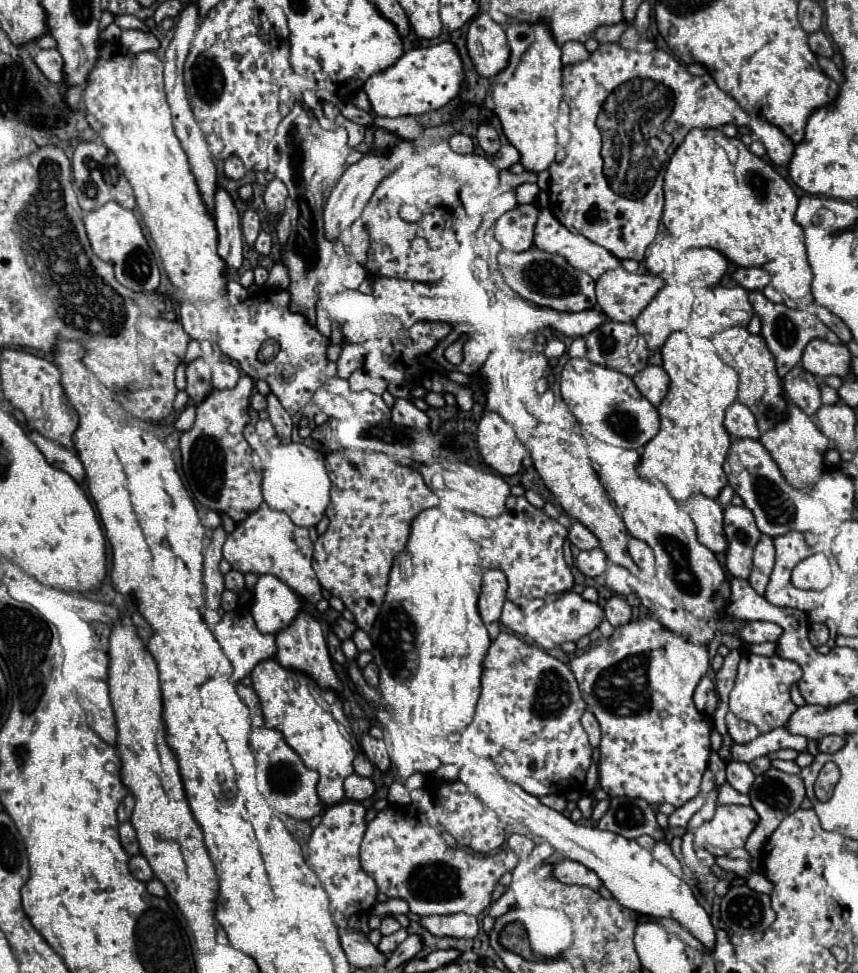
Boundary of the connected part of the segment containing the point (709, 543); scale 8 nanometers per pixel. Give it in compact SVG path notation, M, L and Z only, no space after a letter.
M693 493L685 501L685 509L697 527L697 539L713 553L725 553L727 541L723 533L723 509L721 505L701 493Z

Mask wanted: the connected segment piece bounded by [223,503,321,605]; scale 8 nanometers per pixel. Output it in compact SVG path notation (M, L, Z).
M265 503L245 521L241 521L235 527L235 531L227 535L227 541L223 545L223 557L231 563L235 571L249 571L257 575L271 573L279 577L283 583L287 583L303 599L315 605L321 599L321 585L311 567L313 551L314 543L311 543L307 529L297 527L285 513L273 511Z

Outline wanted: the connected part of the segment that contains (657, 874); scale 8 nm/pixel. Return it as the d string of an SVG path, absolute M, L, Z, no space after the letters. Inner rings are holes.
M477 759L475 763L461 767L459 779L467 785L467 789L473 795L477 795L489 809L493 809L505 825L513 829L525 829L531 835L549 841L555 847L555 851L565 859L577 861L595 871L601 883L613 895L613 899L617 899L623 907L637 911L641 915L675 919L687 931L691 931L707 949L715 947L715 929L705 909L697 903L691 887L679 877L675 877L665 865L661 865L651 855L649 849L641 847L635 839L625 839L611 831L601 831L597 827L573 823L563 813L539 803L537 797L525 793L519 785L505 781L491 759Z

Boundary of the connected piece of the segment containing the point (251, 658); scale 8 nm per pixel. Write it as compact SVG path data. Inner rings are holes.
M235 609L233 619L225 617L213 633L233 663L233 683L247 677L259 661L275 657L275 635L259 633L247 609Z

